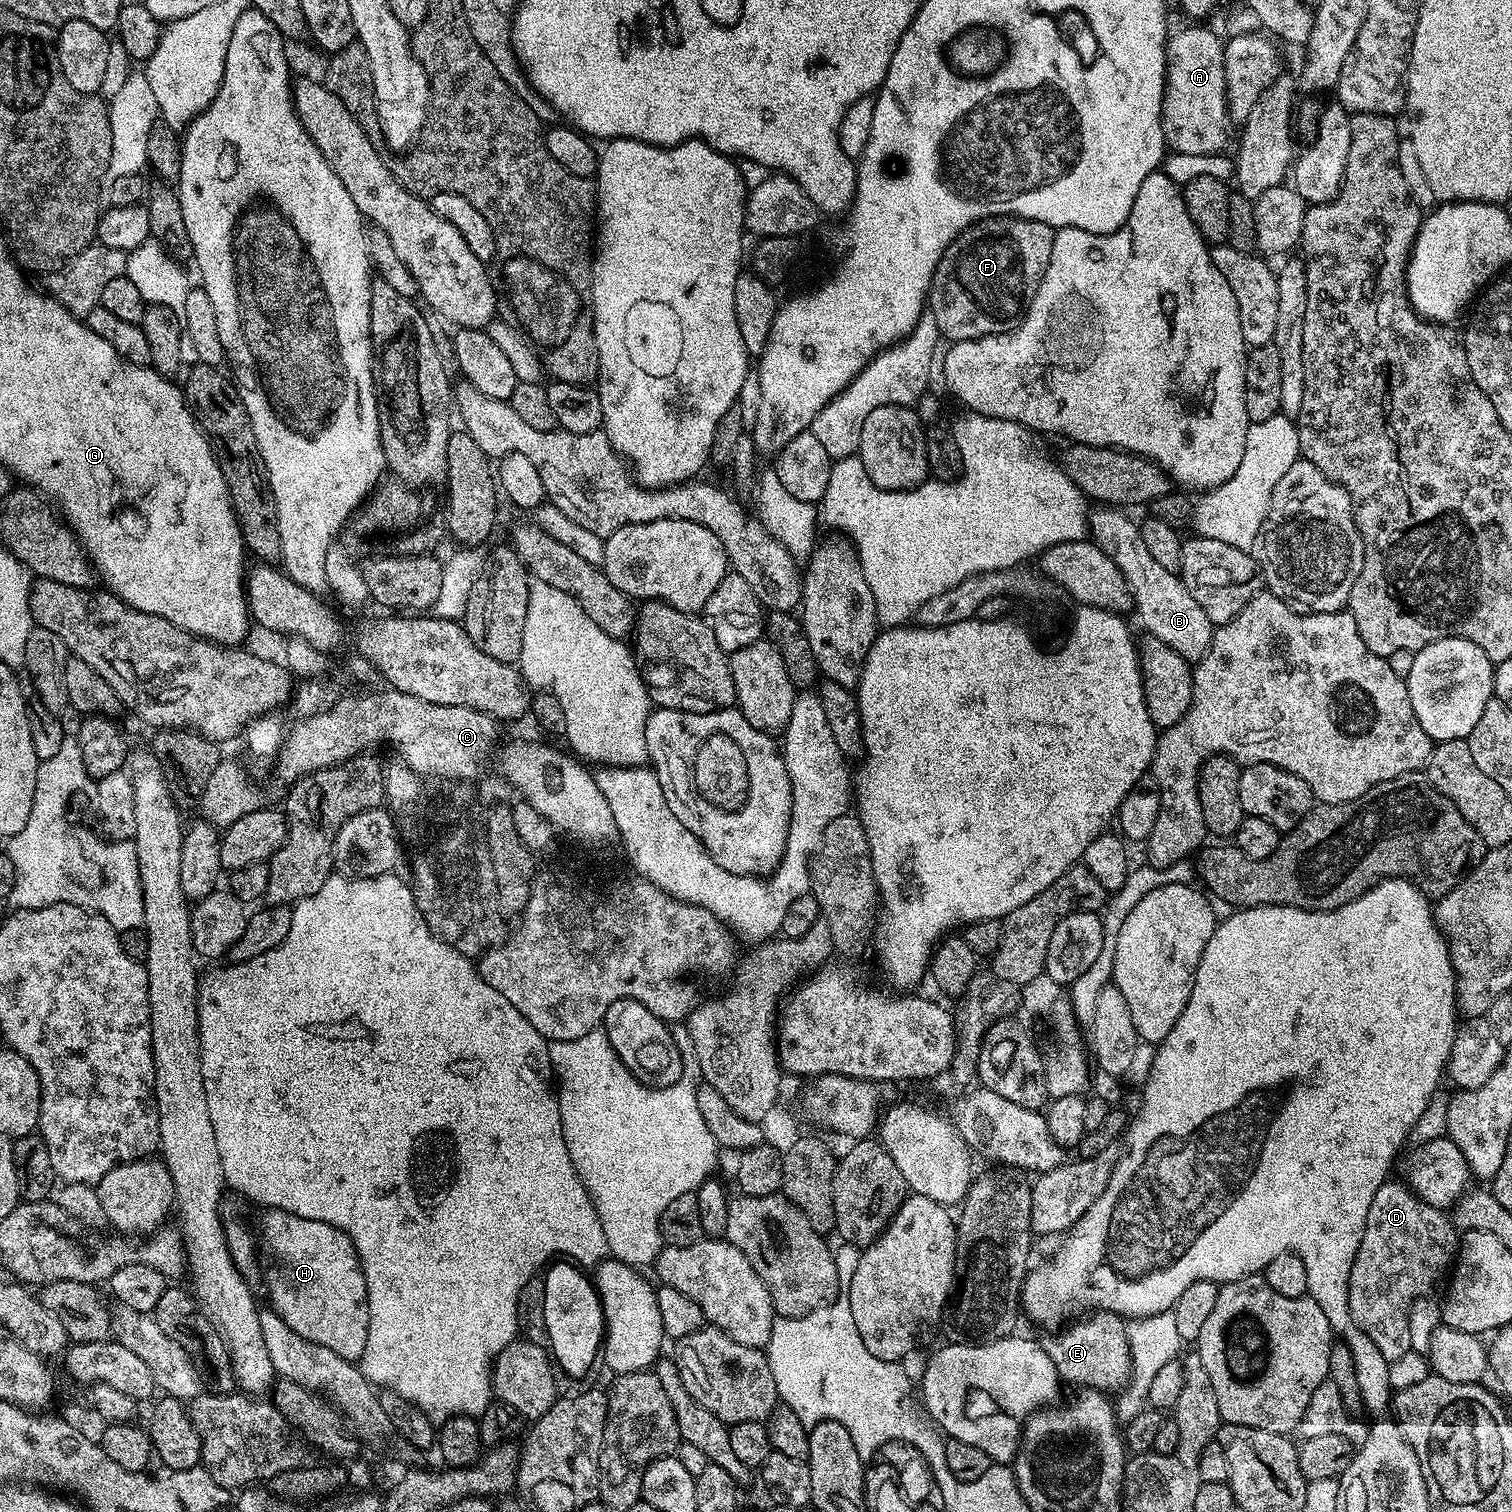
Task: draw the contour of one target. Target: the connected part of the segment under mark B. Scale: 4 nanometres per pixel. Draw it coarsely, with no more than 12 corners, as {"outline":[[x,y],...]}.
{"outline":[[1108,506],[1087,522],[1118,566],[1143,631],[1199,660],[1212,620],[1154,562],[1139,523]]}

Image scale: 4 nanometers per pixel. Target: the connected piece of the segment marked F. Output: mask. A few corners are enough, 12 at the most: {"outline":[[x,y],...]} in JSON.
{"outline":[[1046,222],[958,234],[927,299],[941,337],[1013,332],[1038,294]]}

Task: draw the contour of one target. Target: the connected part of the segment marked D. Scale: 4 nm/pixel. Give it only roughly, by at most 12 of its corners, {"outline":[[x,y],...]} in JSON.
{"outline":[[1407,1183],[1374,1194],[1350,1314],[1389,1362],[1458,1232]]}

